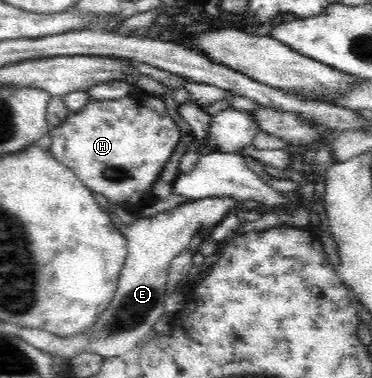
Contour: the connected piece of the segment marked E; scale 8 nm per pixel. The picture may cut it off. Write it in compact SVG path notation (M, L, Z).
M227 196L188 199L182 205L160 212L152 218L140 217L131 226L119 224L118 229L127 240L126 260L120 271L114 298L108 308L95 320L93 327L69 337L60 337L48 330L22 327L17 332L18 338L42 352L66 360L81 352L98 354L103 360L111 357L123 358L126 352L152 334L152 326L166 313L164 301L168 293L166 290L168 271L172 259L185 251L191 243L191 238L201 229L214 229L234 206L238 206L237 200Z

